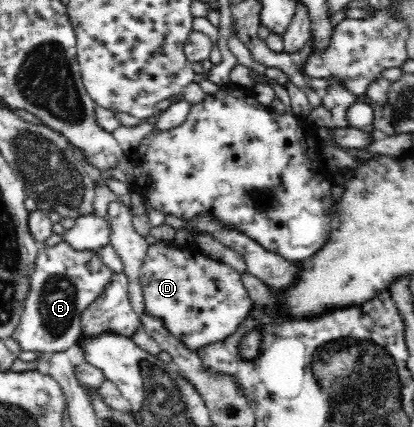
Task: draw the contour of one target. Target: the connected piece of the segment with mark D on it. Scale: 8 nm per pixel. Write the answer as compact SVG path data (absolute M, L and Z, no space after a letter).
M166 244L149 245L139 279L144 294L146 315L162 320L166 331L193 352L234 335L234 332L238 332L238 326L242 326L242 322L248 318L254 307L241 281L241 274L230 265L200 252L193 245L182 247Z

